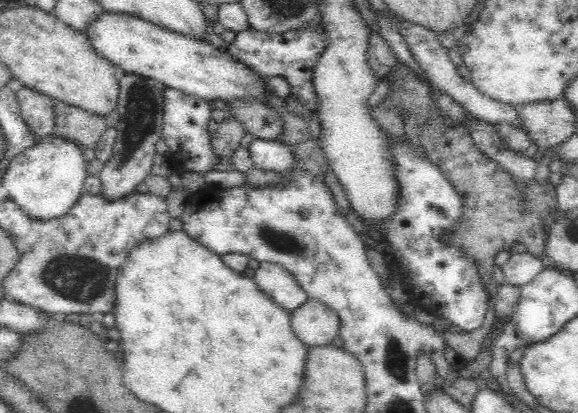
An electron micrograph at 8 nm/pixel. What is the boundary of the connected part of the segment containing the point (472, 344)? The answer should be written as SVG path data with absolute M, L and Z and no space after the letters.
M449 116L442 120L435 120L432 124L423 124L419 134L423 147L427 149L429 160L441 169L445 177L453 184L455 191L462 197L463 211L460 222L452 229L450 241L454 245L461 245L461 249L469 258L477 264L480 278L483 280L491 301L483 325L468 333L455 334L448 329L439 332L441 338L463 355L468 361L477 353L481 353L485 335L491 331L493 323L497 321L493 312L492 298L497 293L498 285L491 278L491 267L495 263L495 255L502 249L513 245L515 242L525 243L527 251L533 256L541 256L544 253L546 236L543 234L543 220L549 215L551 205L554 205L552 213L557 211L558 203L555 201L556 187L547 181L545 185L533 181L526 187L524 198L521 198L515 190L513 176L501 168L495 160L485 156L473 146L471 134L465 130L461 122L455 122Z

